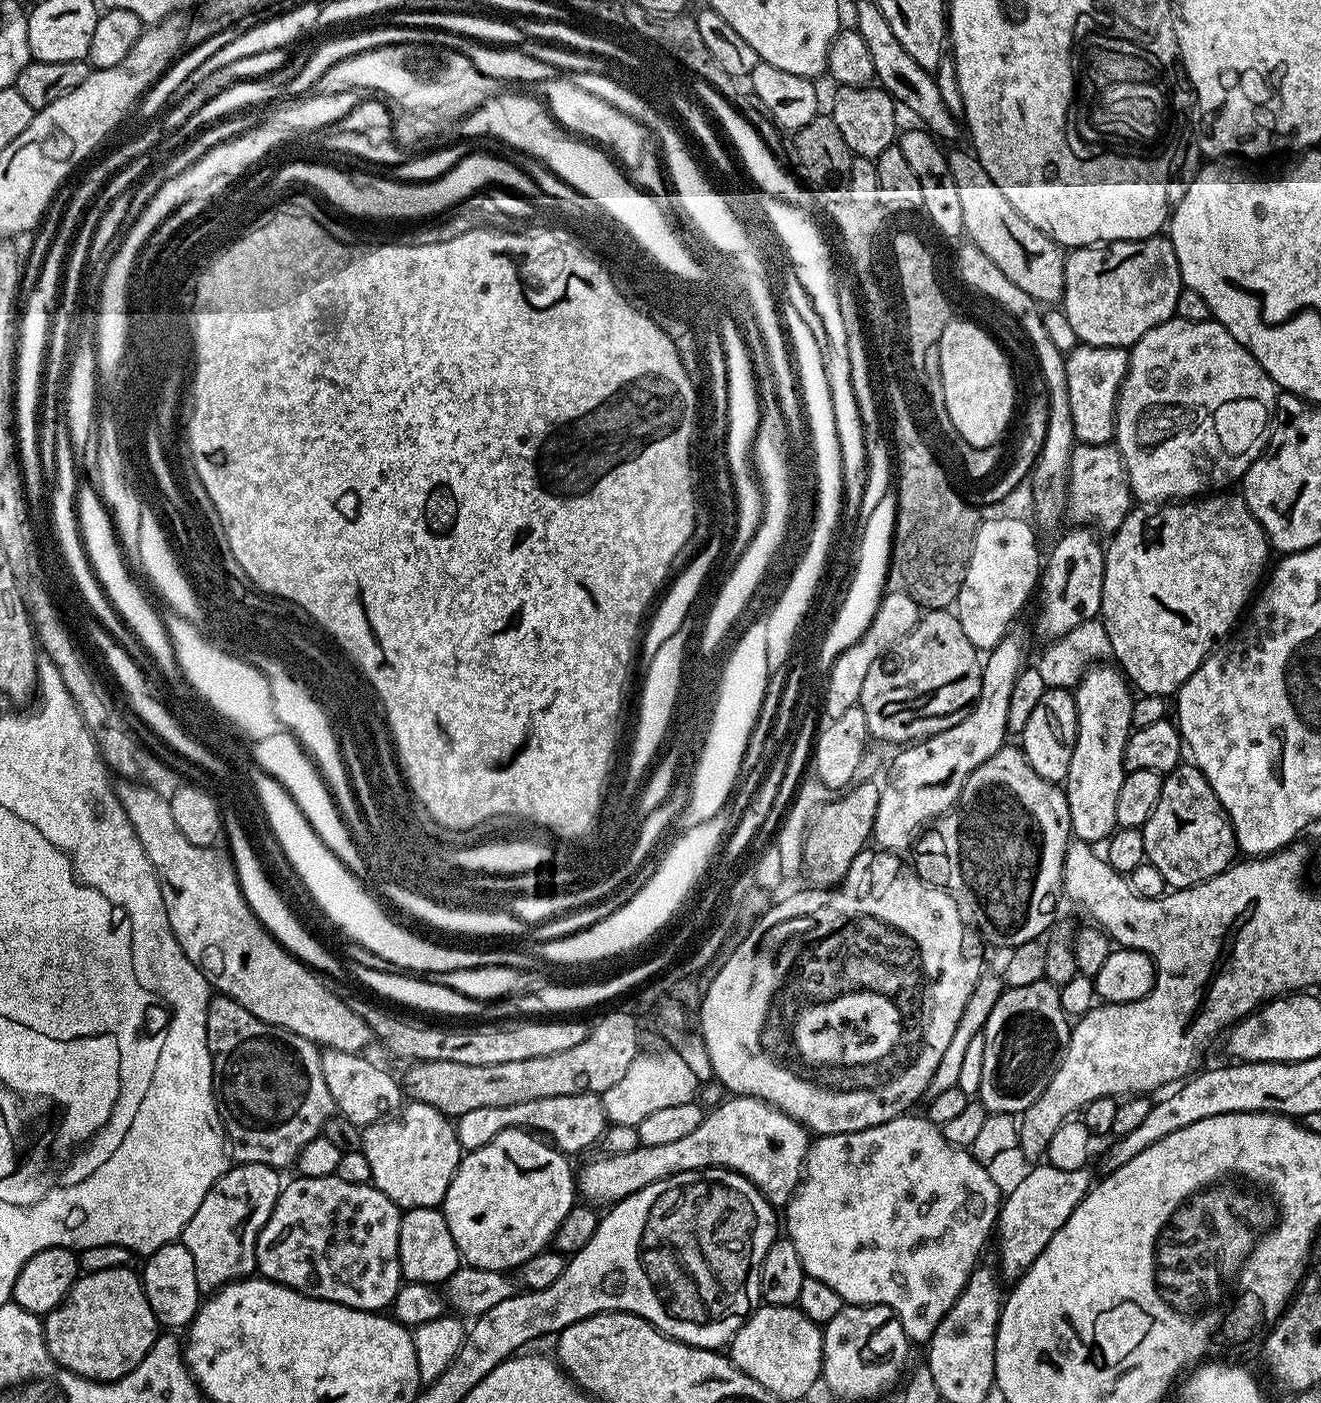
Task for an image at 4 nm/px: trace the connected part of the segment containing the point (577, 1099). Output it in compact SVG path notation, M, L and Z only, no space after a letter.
M583 1092L573 1096L538 1098L534 1102L518 1102L518 1106L481 1106L479 1110L470 1110L470 1114L458 1117L455 1126L456 1137L464 1152L473 1152L486 1146L486 1142L502 1134L502 1130L522 1128L543 1134L561 1152L573 1154L572 1152L580 1152L583 1148L595 1145L599 1141L604 1134L606 1117L601 1097Z

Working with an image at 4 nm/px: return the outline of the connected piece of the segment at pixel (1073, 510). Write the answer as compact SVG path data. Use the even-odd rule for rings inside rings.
M1077 443L1072 449L1068 467L1067 519L1069 516L1073 525L1091 526L1097 533L1111 534L1118 530L1118 526L1122 526L1122 522L1133 508L1134 497L1128 485L1128 475L1120 451L1111 443Z

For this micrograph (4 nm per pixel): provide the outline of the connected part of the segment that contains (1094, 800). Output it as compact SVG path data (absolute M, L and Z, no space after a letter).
M1093 666L1084 673L1083 680L1076 685L1074 695L1076 698L1076 713L1078 714L1078 734L1074 742L1074 754L1070 754L1070 770L1068 771L1067 780L1063 781L1062 787L1068 794L1068 805L1070 806L1070 822L1072 823L1072 834L1077 840L1083 840L1085 844L1093 846L1099 845L1098 842L1107 841L1112 833L1116 831L1118 825L1116 823L1116 811L1118 810L1118 790L1122 790L1122 782L1125 778L1124 771L1124 751L1126 750L1126 742L1130 733L1133 731L1132 726L1132 701L1134 699L1133 689L1130 687L1125 675L1120 671L1119 667L1100 668L1104 666Z

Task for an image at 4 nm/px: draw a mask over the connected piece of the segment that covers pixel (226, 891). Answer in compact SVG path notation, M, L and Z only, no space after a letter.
M124 782L116 788L116 796L122 802L134 830L138 834L138 842L146 850L146 858L160 879L162 898L166 902L166 914L170 918L172 932L178 938L186 958L199 968L208 978L208 983L217 993L237 1000L250 1014L262 1018L262 1022L270 1022L279 1028L290 1030L294 1034L302 1034L302 1038L311 1040L321 1049L333 1048L347 1052L363 1053L374 1037L370 1026L358 1014L354 1014L351 1003L340 996L335 996L322 981L321 977L302 960L297 960L271 932L262 921L252 913L252 907L246 902L244 892L240 888L240 877L236 875L236 865L227 851L219 852L219 847L203 848L194 846L174 826L174 814L170 814L169 797L147 788L141 782Z

